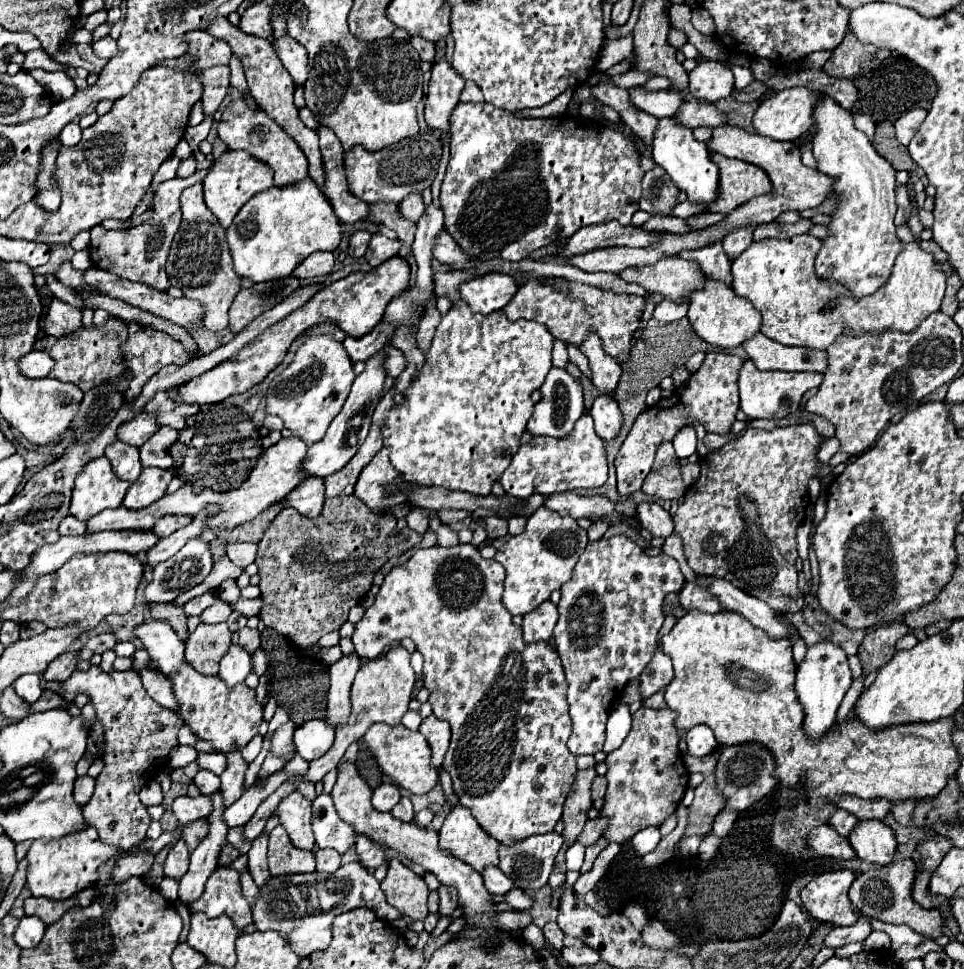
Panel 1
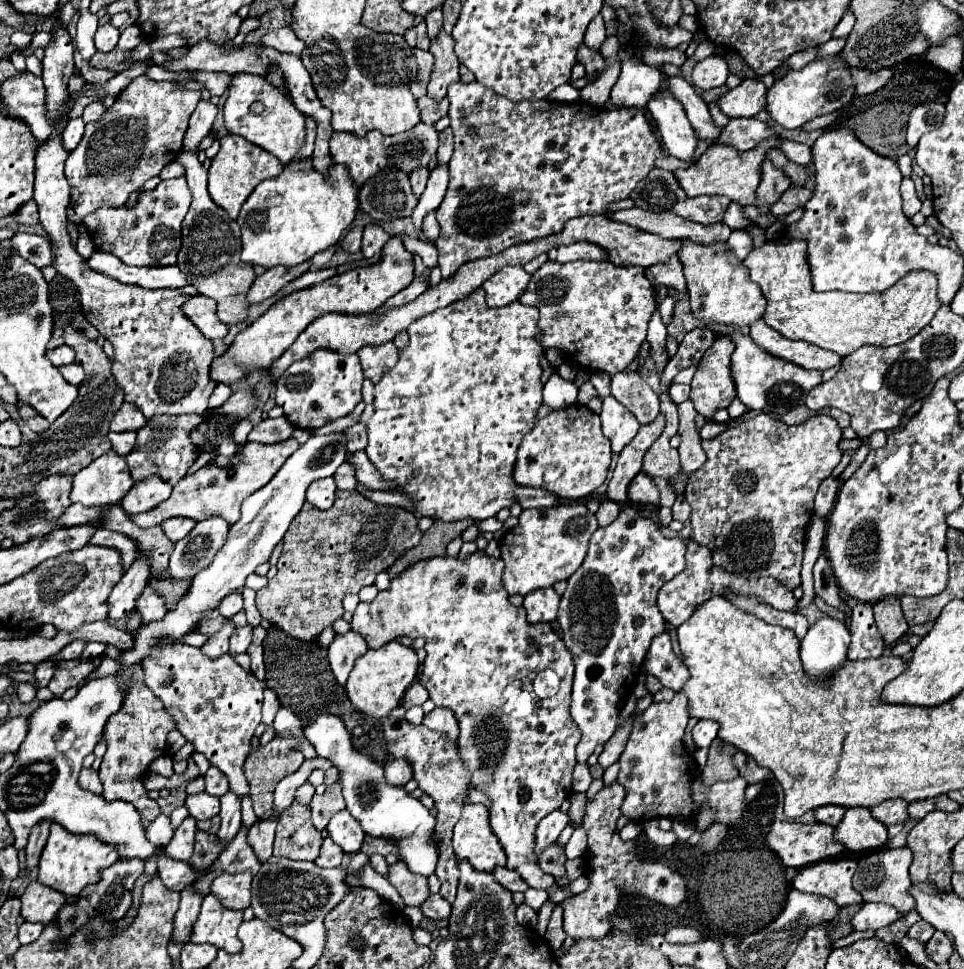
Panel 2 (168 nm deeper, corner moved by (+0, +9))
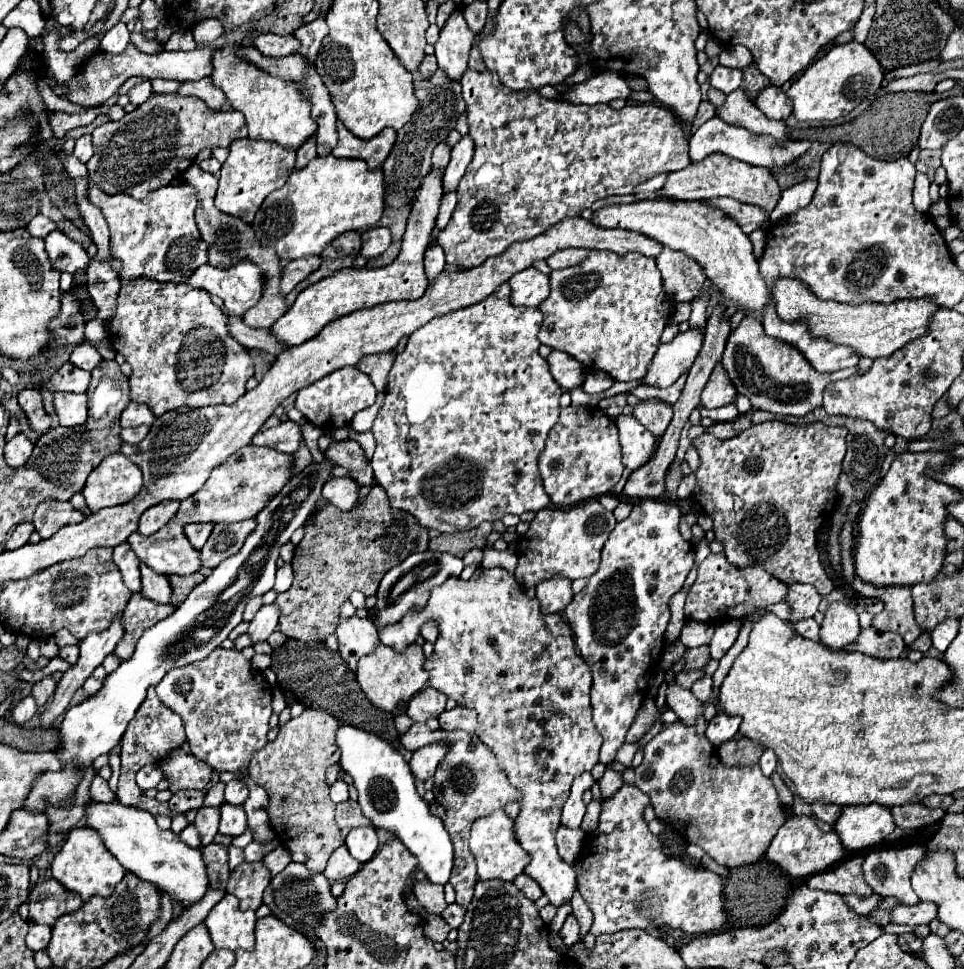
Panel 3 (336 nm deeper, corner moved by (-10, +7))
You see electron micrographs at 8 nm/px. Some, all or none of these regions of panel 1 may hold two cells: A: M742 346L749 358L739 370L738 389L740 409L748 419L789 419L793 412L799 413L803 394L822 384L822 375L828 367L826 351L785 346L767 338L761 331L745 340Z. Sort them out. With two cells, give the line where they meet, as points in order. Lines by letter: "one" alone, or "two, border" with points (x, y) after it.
A: two, border (748, 359), (759, 369), (815, 371), (822, 374)

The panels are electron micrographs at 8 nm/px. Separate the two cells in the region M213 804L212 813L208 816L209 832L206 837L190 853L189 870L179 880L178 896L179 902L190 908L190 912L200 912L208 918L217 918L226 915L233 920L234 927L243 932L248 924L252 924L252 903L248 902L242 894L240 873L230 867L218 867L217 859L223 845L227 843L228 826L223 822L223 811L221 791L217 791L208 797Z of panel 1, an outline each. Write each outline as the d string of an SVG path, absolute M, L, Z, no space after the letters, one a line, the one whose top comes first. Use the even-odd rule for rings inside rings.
M221 791L209 795L208 798L213 804L212 813L207 819L209 832L190 853L189 870L179 880L178 901L187 907L205 891L207 879L218 867L217 859L221 848L227 843L228 826L223 822L225 808Z
M217 867L207 879L205 891L189 908L208 918L226 915L240 932L252 924L252 903L243 897L240 873L230 867Z

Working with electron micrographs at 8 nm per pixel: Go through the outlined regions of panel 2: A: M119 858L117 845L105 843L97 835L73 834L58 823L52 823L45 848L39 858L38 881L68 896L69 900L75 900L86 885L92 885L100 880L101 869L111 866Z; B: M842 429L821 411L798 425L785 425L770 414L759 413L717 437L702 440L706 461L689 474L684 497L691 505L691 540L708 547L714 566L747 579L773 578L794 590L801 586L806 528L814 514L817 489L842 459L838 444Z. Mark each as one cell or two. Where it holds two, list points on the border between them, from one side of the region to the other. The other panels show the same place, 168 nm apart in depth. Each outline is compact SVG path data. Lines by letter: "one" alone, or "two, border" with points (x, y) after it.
A: one
B: one

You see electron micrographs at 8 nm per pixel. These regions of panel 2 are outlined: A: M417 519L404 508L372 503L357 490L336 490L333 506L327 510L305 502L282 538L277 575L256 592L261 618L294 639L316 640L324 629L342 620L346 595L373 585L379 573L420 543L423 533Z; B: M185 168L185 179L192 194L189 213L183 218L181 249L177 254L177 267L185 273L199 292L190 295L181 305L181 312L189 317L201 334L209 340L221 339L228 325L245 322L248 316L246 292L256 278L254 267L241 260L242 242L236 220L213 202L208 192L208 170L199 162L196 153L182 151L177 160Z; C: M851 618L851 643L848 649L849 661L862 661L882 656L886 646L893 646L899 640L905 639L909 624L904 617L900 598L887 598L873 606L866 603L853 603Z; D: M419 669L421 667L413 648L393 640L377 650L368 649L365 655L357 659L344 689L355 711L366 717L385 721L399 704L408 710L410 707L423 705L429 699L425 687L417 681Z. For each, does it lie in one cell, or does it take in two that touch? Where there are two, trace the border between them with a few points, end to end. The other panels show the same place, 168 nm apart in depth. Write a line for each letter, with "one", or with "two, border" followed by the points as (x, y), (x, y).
A: one
B: two, border (199, 294), (205, 294), (214, 300), (216, 315), (227, 325)
C: two, border (872, 606), (875, 626), (886, 645)
D: two, border (416, 680), (402, 696), (402, 703)

